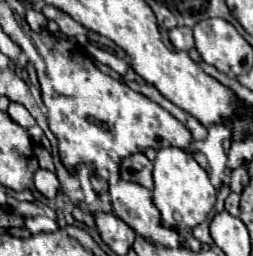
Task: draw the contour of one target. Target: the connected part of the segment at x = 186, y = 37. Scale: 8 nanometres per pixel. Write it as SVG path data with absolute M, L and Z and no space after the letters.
M176 27L170 31L170 41L180 51L190 51L194 47L194 35L190 27Z

